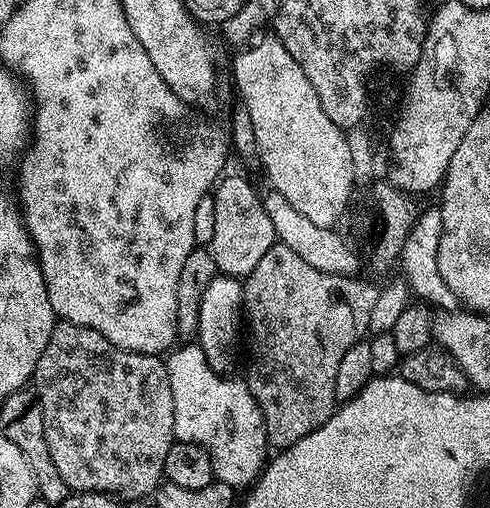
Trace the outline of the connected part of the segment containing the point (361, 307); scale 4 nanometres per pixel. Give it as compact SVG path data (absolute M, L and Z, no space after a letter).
M276 241L243 280L243 318L247 323L250 350L247 385L255 404L259 404L263 412L265 435L269 437L269 445L274 451L299 444L303 436L311 436L315 428L327 424L337 409L335 375L339 373L339 364L347 348L370 333L371 312L375 309L378 287L363 279L361 276L329 275L318 268L311 268L298 253Z

